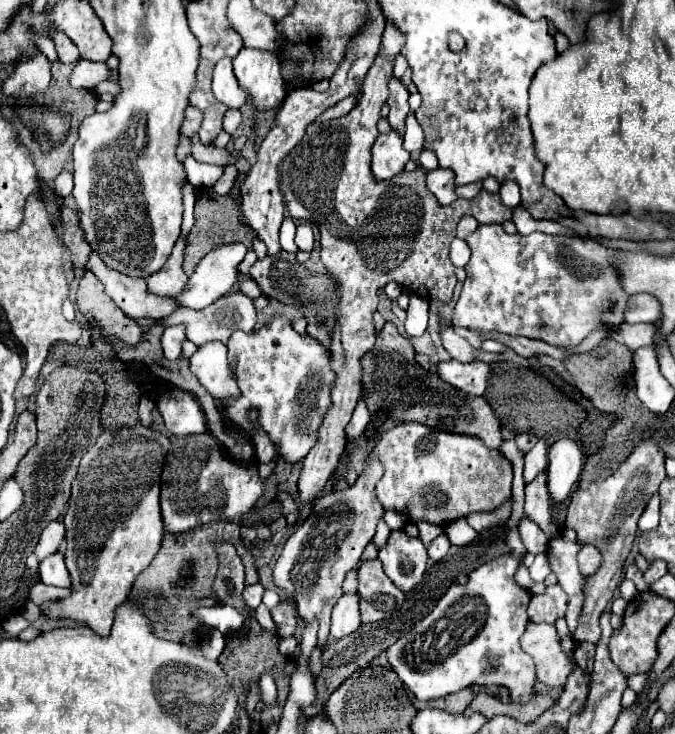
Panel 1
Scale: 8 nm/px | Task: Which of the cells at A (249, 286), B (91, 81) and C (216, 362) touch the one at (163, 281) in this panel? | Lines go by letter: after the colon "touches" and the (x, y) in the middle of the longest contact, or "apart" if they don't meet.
A: apart
B: apart
C: apart

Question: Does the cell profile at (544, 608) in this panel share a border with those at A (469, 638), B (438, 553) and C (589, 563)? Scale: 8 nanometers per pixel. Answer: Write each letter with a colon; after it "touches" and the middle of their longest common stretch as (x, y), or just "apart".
A: touches (527, 608)
B: apart
C: apart

